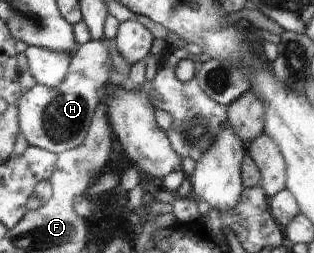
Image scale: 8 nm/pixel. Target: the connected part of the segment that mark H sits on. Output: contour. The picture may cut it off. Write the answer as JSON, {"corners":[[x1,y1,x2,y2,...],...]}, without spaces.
{"corners":[[88,41,78,48,70,58,70,67,66,79,59,87,48,88,37,83,31,89,25,89,17,100,19,108,19,126,21,134,30,146,54,153,59,156,64,151,71,151,86,141,94,112,102,102,103,87,110,76,108,42]]}

